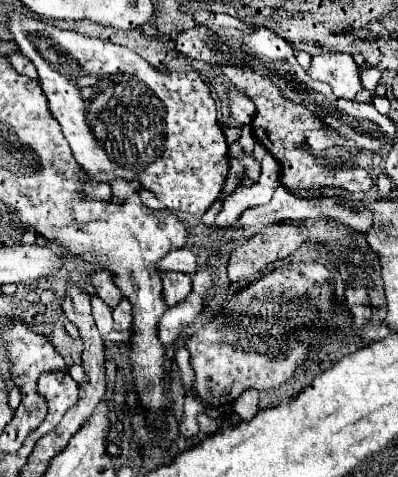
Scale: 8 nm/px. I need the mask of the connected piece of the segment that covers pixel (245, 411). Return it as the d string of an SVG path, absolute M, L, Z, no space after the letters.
M255 388L245 390L235 402L233 402L235 412L241 416L241 420L251 420L259 412L259 392Z

